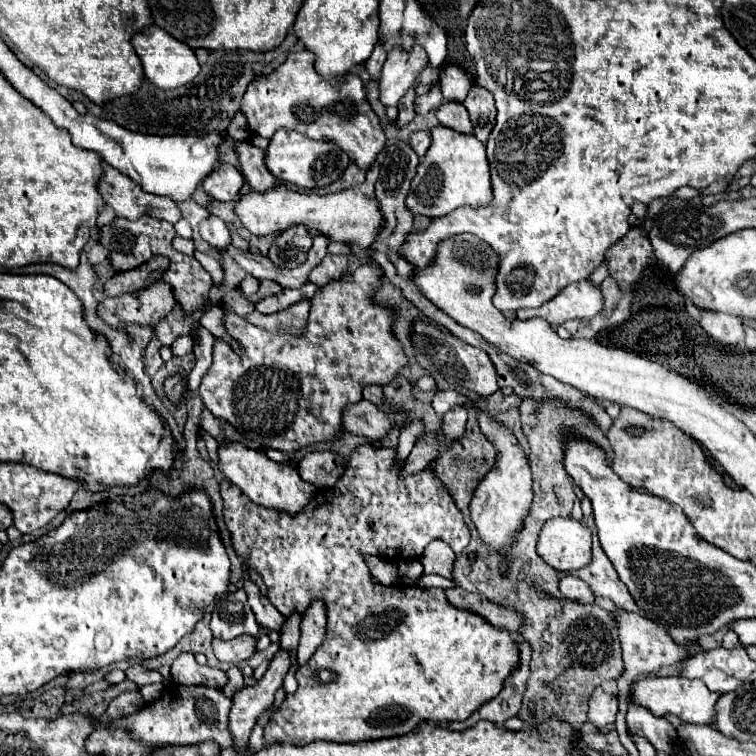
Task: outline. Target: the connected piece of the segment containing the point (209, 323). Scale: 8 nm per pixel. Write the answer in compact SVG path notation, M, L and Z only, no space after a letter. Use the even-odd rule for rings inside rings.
M210 304L203 311L200 323L214 337L218 337L225 342L228 342L238 354L242 354L240 345L226 332L224 325L222 324L222 317L223 310L215 304Z

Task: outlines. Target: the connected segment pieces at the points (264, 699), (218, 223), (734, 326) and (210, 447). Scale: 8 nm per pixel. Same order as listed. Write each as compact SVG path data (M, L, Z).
M280 650L264 678L256 686L244 686L240 692L234 694L232 698L232 710L230 710L230 730L234 734L238 750L242 750L250 738L252 728L258 722L258 716L264 714L272 702L274 702L274 692L282 686L284 676L290 670L290 656L286 650Z
M208 216L200 222L200 236L218 248L224 248L230 244L230 232L224 224L224 220L220 220L218 216Z
M704 312L700 326L718 342L722 344L738 344L744 340L744 326L742 320L730 314L716 314Z
M201 429L201 437L204 439L206 443L206 447L210 457L210 464L213 468L215 468L218 465L217 451L218 451L219 443L203 429Z

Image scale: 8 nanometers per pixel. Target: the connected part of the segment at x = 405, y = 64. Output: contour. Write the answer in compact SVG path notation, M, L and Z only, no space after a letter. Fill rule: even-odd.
M404 50L388 52L380 76L380 102L384 106L398 106L398 100L414 84L426 64L428 58L424 58L420 50L412 50L412 54L404 54Z

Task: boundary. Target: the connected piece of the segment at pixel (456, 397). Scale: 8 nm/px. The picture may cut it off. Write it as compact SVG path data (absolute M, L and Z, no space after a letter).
M446 390L446 392L436 392L436 396L434 396L434 400L432 400L432 408L436 410L436 414L446 414L452 406L456 406L456 404L460 404L460 406L476 406L468 396L464 396L464 394L460 394L460 392L454 392L454 390Z

